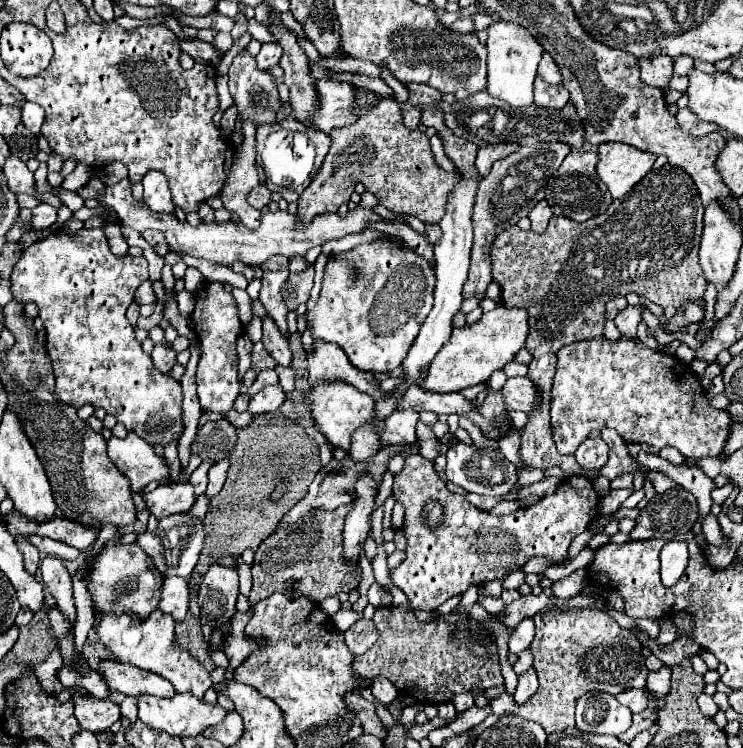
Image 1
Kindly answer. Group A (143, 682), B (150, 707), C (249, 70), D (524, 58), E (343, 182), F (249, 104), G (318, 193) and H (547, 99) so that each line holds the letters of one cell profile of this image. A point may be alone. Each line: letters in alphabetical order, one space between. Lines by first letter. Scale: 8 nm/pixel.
A
B
C F
D
E G
H

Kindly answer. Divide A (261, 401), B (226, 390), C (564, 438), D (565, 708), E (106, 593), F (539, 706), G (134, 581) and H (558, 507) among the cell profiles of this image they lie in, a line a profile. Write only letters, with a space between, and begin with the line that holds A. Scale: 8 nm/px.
A
B
C
D F
E G
H

